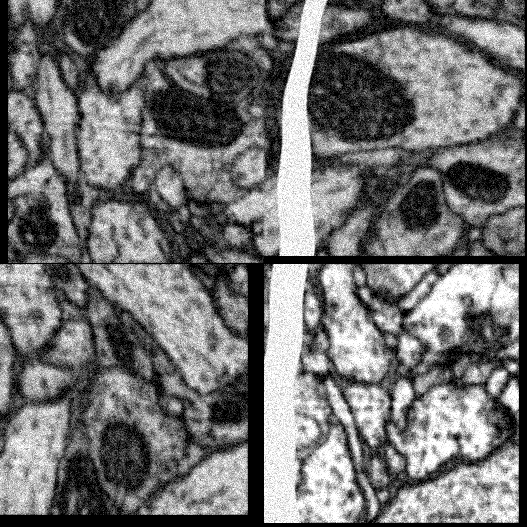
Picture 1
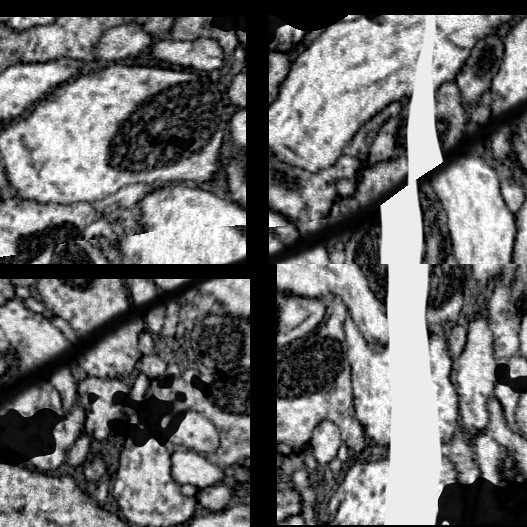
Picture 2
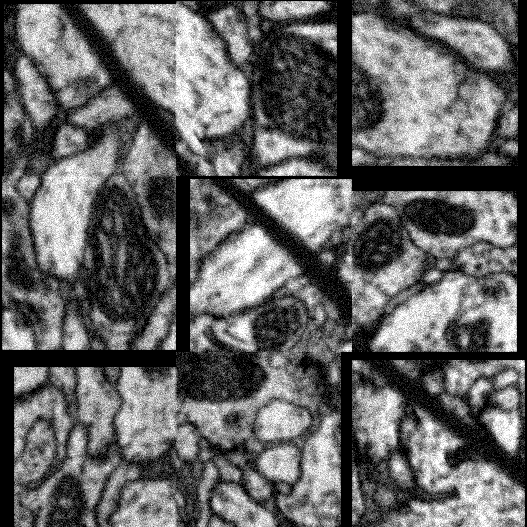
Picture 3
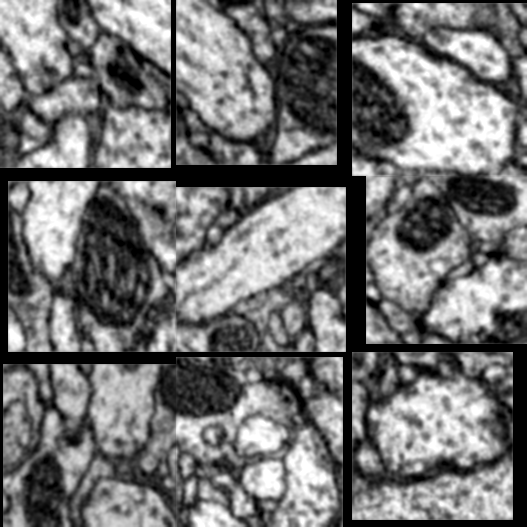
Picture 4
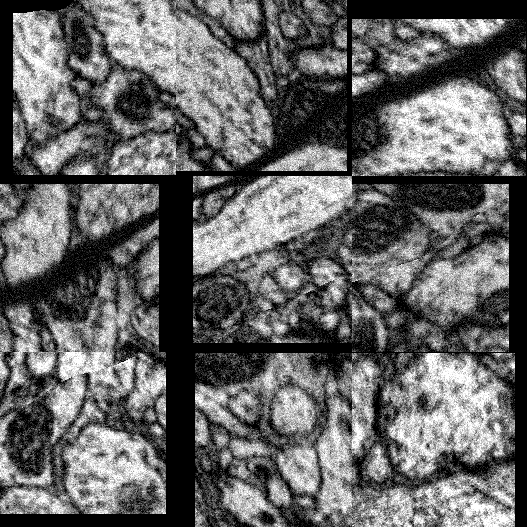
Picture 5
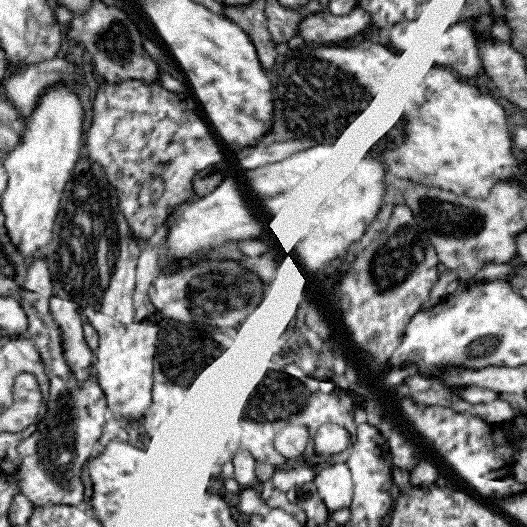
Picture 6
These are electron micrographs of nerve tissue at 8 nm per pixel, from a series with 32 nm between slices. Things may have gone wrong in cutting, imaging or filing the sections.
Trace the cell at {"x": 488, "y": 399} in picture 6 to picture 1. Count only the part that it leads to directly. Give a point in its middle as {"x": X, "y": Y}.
{"x": 495, "y": 386}

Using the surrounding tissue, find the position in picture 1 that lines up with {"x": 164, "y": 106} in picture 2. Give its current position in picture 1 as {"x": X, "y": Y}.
{"x": 364, "y": 78}

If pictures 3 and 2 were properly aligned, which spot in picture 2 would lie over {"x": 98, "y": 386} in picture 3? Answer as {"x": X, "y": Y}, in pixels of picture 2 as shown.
{"x": 470, "y": 358}

